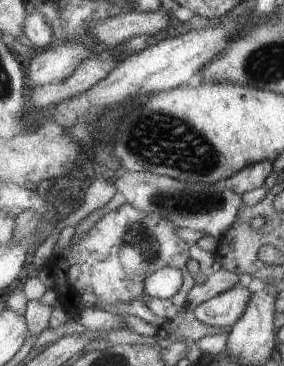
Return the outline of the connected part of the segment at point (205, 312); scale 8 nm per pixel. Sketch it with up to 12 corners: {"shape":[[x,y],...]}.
{"shape":[[236,286],[197,306],[195,316],[233,328],[246,311],[249,289]]}

